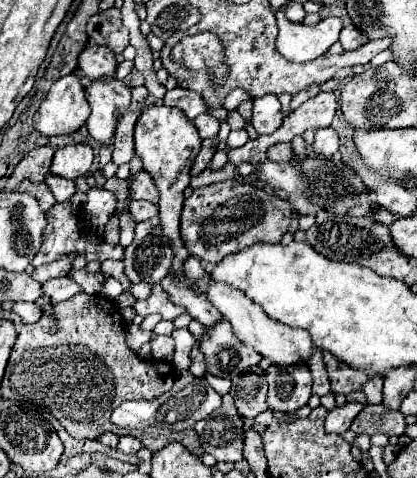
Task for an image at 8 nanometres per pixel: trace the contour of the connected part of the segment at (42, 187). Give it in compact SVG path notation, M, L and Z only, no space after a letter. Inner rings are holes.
M25 180L25 182L19 186L19 192L29 192L29 194L33 194L33 196L37 198L37 202L41 204L43 212L47 212L47 210L55 204L55 198L51 196L51 190L47 188L47 184L45 184L45 182L35 184L35 182Z

